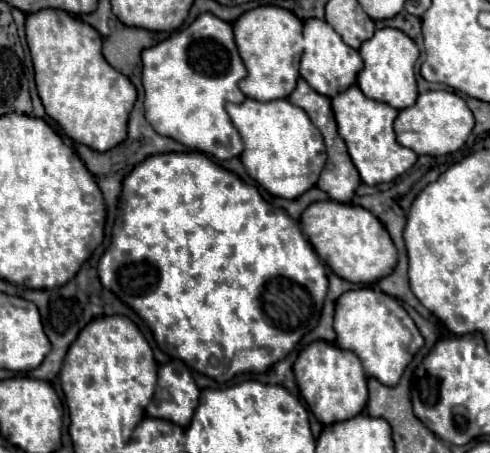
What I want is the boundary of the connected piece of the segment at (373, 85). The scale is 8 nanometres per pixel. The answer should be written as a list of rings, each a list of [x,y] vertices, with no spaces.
[[[390,27],[378,29],[372,39],[362,43],[360,55],[364,59],[364,69],[358,75],[358,87],[366,97],[388,103],[394,109],[406,109],[416,103],[418,89],[416,89],[414,65],[420,57],[420,51],[406,33]]]

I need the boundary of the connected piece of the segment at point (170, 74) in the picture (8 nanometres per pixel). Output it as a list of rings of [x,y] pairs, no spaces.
[[[202,13],[190,27],[176,31],[172,37],[162,43],[142,51],[142,85],[144,85],[144,111],[146,119],[154,127],[156,133],[164,137],[172,137],[174,141],[214,155],[220,161],[238,157],[244,149],[240,133],[232,125],[226,103],[242,103],[246,95],[238,89],[238,83],[246,77],[246,67],[238,55],[238,47],[234,41],[232,25],[218,19],[212,13]]]

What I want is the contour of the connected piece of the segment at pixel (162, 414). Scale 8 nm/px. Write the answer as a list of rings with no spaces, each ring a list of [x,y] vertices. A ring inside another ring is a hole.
[[[174,359],[160,367],[154,401],[148,405],[146,415],[188,427],[198,405],[198,397],[200,389],[192,379],[190,369],[180,359]]]

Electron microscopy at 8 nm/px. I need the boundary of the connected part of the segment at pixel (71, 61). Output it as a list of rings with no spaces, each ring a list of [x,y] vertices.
[[[42,9],[26,17],[26,41],[34,63],[34,79],[46,113],[64,133],[100,153],[120,145],[128,131],[128,115],[136,87],[102,55],[102,35],[60,9]]]

